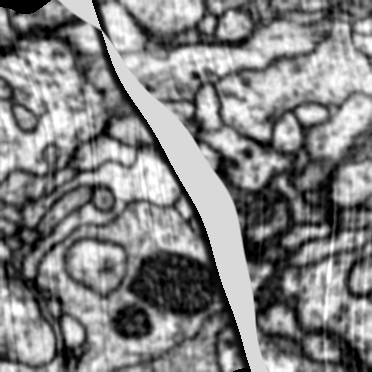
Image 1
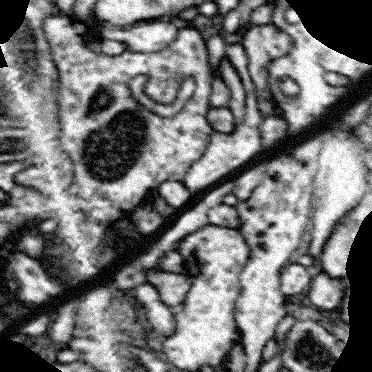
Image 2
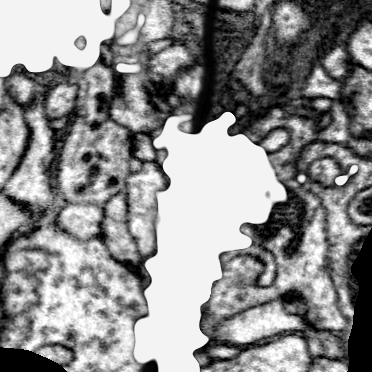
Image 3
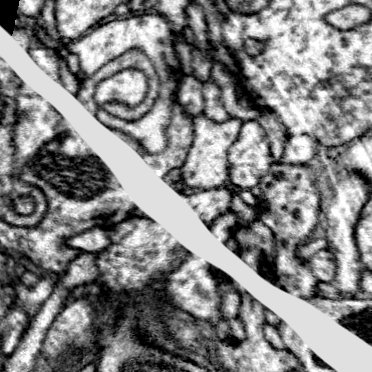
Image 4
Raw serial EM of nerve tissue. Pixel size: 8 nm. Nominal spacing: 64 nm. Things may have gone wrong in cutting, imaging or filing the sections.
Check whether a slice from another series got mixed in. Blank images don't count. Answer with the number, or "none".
none

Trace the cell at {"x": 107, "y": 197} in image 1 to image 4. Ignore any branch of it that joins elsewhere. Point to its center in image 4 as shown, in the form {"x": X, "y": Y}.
{"x": 189, "y": 98}

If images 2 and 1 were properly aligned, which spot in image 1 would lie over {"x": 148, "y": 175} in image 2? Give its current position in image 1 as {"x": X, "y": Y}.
{"x": 188, "y": 241}

